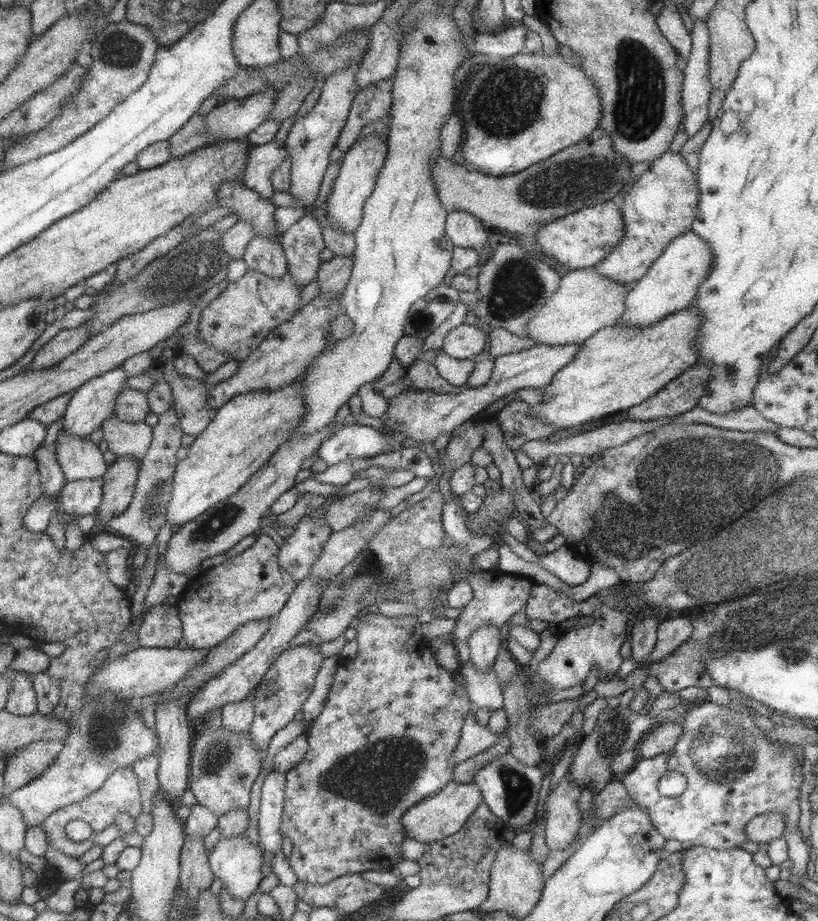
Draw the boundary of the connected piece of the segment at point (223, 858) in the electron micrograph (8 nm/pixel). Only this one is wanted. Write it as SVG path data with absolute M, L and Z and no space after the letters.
M244 832L233 838L219 838L208 855L208 865L212 876L223 883L223 887L233 899L247 900L261 881L259 868L262 864L263 846L261 842L251 843Z

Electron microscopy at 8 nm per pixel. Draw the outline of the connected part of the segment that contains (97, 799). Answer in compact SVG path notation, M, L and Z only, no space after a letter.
M131 767L117 768L107 776L104 784L92 794L85 796L83 800L57 808L40 825L40 828L45 833L45 837L47 837L49 845L67 856L79 858L79 856L83 855L85 851L92 847L93 842L91 838L80 842L69 839L64 832L64 827L69 821L84 821L91 827L91 832L96 833L101 832L107 826L114 825L114 819L117 814L124 813L133 819L137 818L141 813L141 796L138 792L139 784L137 783L136 775L132 772Z

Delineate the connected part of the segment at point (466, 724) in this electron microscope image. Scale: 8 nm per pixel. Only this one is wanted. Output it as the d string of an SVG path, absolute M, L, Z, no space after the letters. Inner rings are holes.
M469 702L469 711L464 716L464 721L460 728L460 740L450 759L454 766L459 762L471 759L483 750L493 747L493 744L498 740L498 736L501 735L491 732L487 727L475 721L473 713L477 709L475 704Z

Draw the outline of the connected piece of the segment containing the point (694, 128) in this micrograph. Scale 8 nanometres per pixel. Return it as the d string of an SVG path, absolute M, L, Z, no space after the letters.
M693 20L690 30L691 50L682 71L681 104L684 112L684 132L693 136L705 124L707 118L707 101L709 86L709 34L707 24Z

